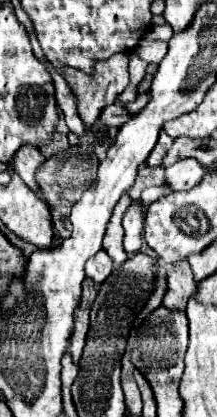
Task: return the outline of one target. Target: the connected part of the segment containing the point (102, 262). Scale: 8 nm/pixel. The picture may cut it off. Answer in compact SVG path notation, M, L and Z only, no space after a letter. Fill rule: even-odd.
M99 250L93 258L89 258L89 262L85 264L85 270L87 270L87 276L91 276L95 284L101 284L111 274L113 262L105 250Z

